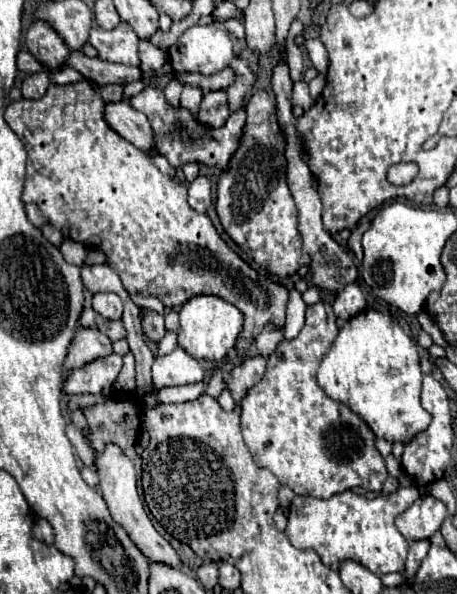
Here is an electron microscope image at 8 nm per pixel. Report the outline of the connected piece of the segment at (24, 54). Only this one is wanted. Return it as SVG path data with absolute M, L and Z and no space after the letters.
M21 51L21 53L17 55L17 67L19 67L19 71L23 71L23 73L43 71L43 65L41 65L29 51Z

